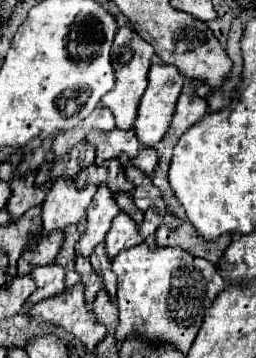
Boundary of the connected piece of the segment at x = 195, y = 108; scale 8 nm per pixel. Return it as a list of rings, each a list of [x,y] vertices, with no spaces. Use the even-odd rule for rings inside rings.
[[[185,85],[181,95],[179,95],[179,101],[177,101],[177,111],[173,115],[173,121],[171,121],[171,127],[169,131],[165,133],[161,145],[159,145],[159,163],[151,175],[153,179],[153,185],[159,187],[159,191],[163,193],[163,199],[167,203],[167,209],[177,215],[181,221],[185,221],[185,211],[181,207],[181,203],[175,199],[173,191],[171,191],[171,185],[167,181],[167,171],[169,171],[169,163],[171,163],[171,151],[173,147],[177,145],[179,137],[193,125],[197,123],[199,119],[203,119],[203,115],[207,113],[207,101],[201,99],[193,85]]]

